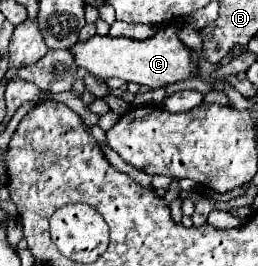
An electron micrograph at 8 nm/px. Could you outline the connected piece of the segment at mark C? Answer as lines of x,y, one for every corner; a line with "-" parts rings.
166,25
156,31
154,37
136,41
126,37
100,37
94,35
82,43
76,43
70,47
70,53
74,55
74,61
80,69
86,69
94,77
106,81
110,77
120,77
126,83
138,83
148,85
150,89
166,87
170,83
190,79
194,73
194,65
190,63
190,49
180,43
176,35
178,27

